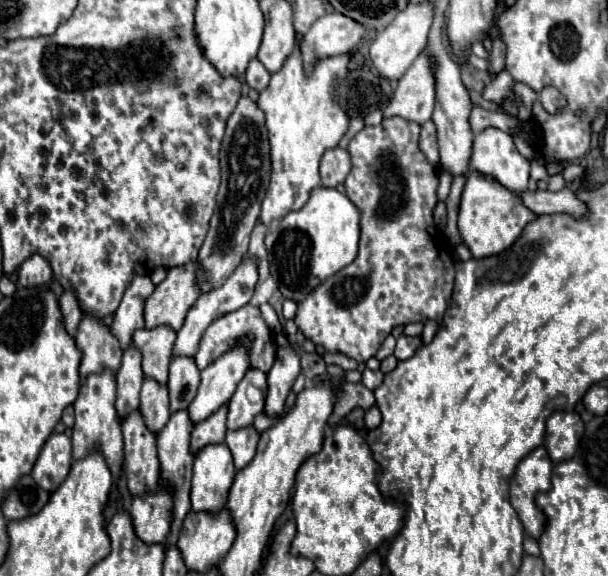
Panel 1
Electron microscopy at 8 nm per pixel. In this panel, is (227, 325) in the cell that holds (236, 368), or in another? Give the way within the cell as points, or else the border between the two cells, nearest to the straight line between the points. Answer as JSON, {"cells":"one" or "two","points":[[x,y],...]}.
{"cells":"two","points":[[201,371],[205,370],[210,364],[213,364],[220,356],[226,354],[228,350],[231,350],[241,341],[244,341],[249,346],[250,368]]}

